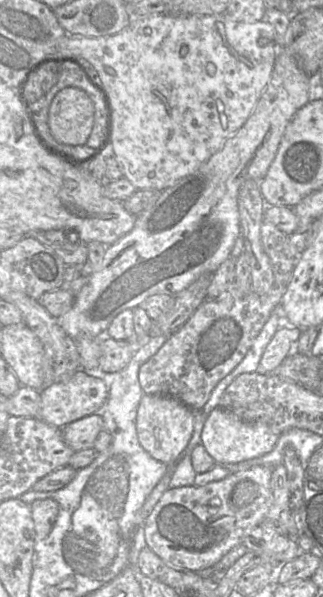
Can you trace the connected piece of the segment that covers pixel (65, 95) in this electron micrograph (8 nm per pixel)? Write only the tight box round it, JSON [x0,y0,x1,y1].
[48,87,95,145]

